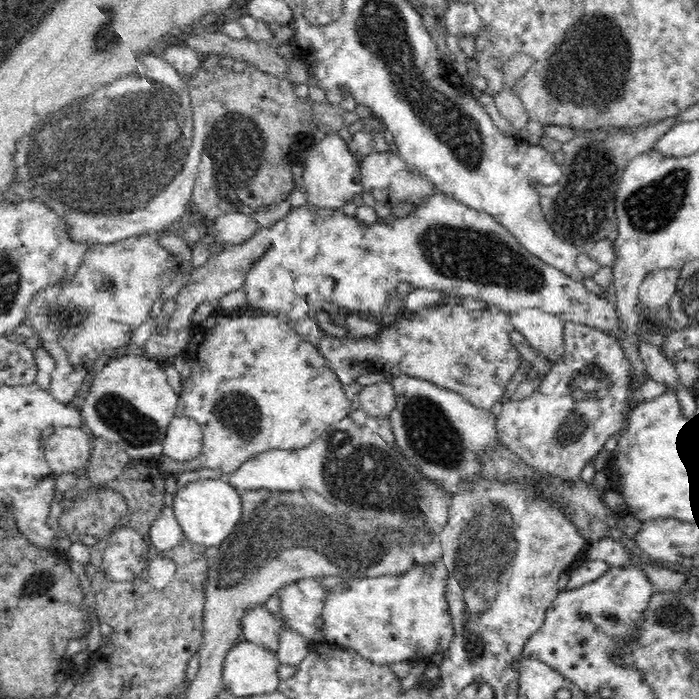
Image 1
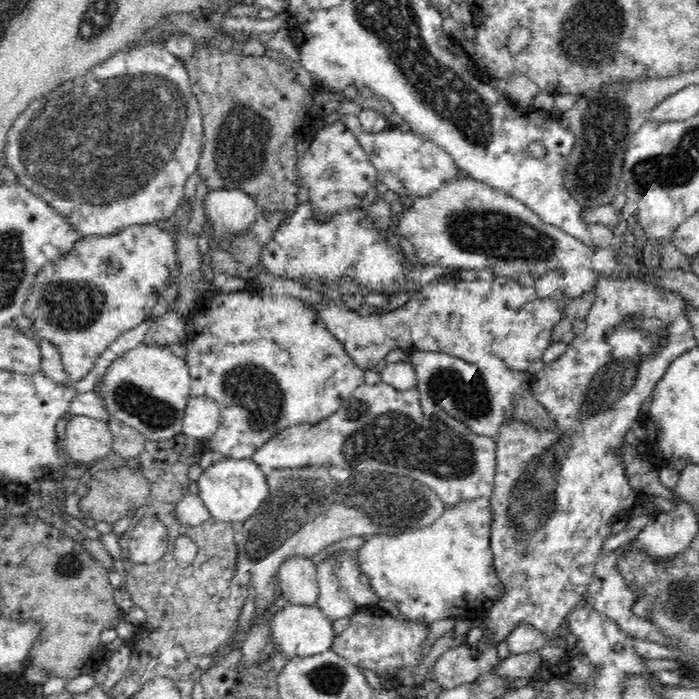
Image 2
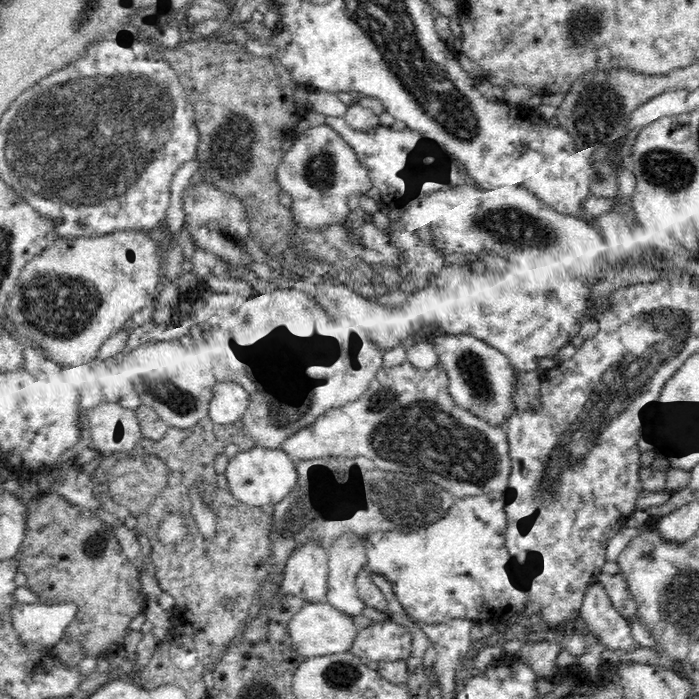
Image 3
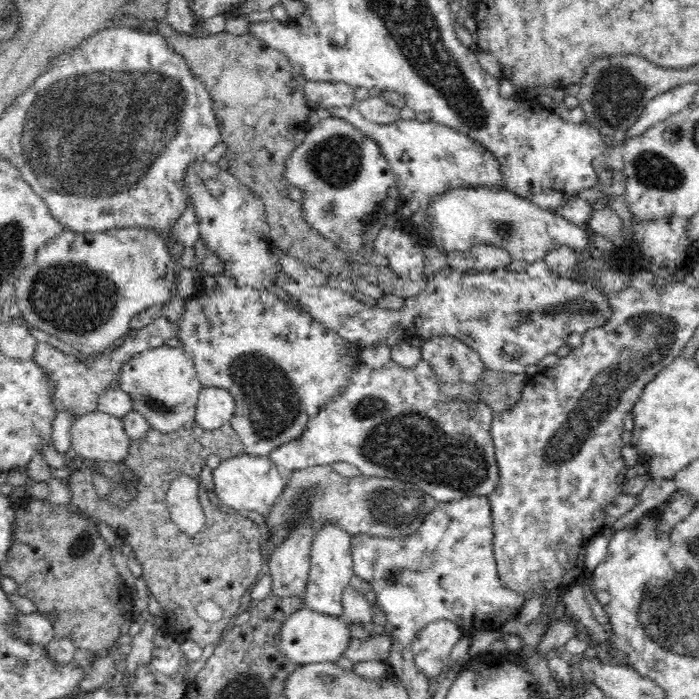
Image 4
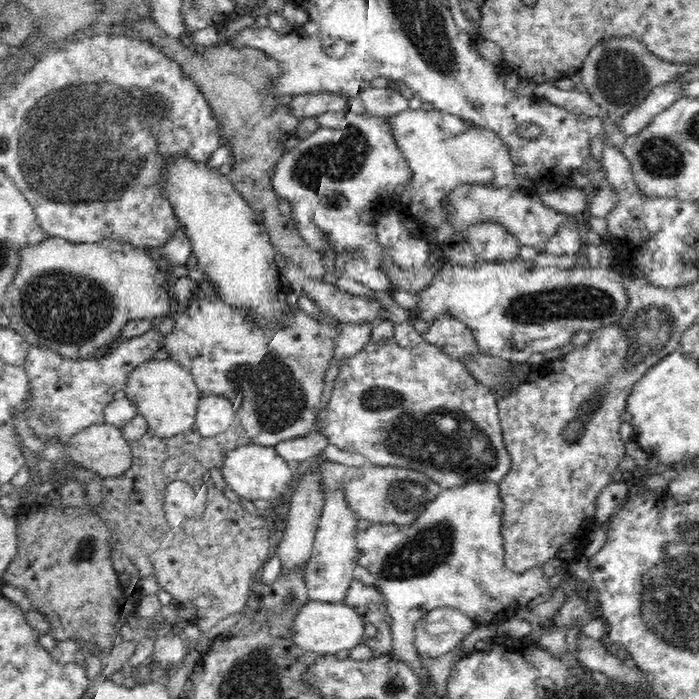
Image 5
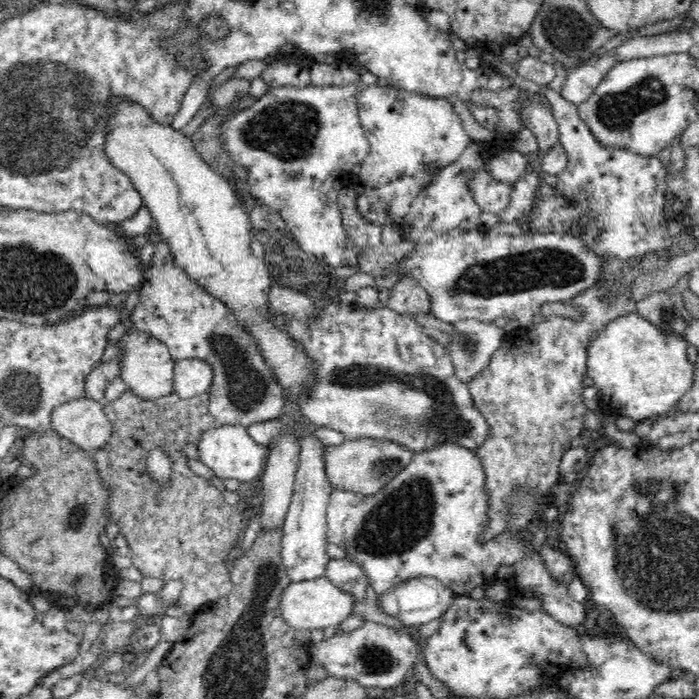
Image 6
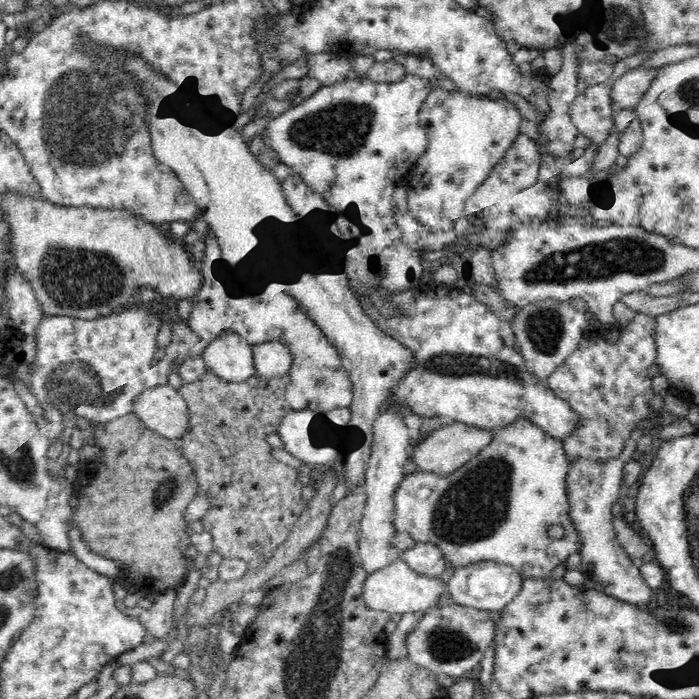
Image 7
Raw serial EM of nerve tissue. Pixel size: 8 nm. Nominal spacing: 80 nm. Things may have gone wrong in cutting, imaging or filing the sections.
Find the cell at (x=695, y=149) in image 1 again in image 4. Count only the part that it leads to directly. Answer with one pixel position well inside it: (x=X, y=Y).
(x=660, y=109)

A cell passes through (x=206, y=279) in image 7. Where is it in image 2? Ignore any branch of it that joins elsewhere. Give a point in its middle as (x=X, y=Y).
(x=263, y=355)

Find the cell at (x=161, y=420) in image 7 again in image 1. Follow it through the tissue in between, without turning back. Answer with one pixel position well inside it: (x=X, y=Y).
(x=68, y=451)

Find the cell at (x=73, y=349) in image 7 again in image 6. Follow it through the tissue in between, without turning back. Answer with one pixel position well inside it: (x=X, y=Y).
(x=33, y=370)

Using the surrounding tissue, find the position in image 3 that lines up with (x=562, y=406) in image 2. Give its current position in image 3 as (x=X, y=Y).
(x=572, y=405)

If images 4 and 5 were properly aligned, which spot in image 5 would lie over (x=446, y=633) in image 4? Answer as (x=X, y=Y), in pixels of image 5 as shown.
(x=450, y=623)

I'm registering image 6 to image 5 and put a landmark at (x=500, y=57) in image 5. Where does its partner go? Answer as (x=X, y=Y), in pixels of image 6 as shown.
(x=448, y=27)

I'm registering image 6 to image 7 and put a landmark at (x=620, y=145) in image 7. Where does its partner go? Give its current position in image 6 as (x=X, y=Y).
(x=544, y=157)

